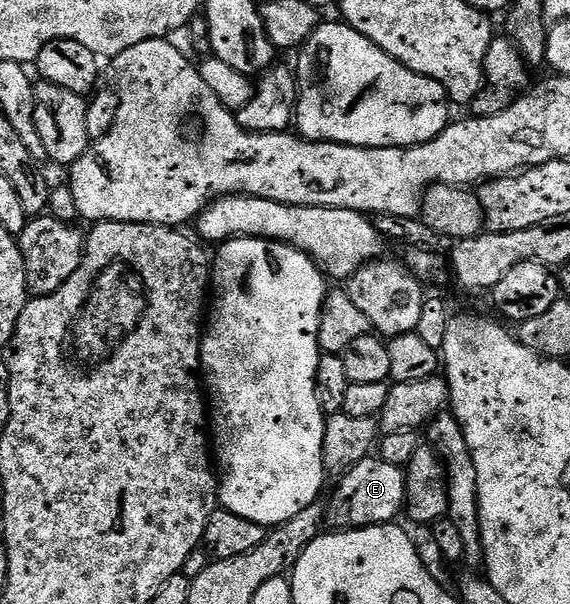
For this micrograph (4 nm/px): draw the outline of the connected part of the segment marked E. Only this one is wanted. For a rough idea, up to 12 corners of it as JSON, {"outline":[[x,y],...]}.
{"outline":[[378,458],[338,477],[325,508],[332,529],[390,524],[407,473]]}

